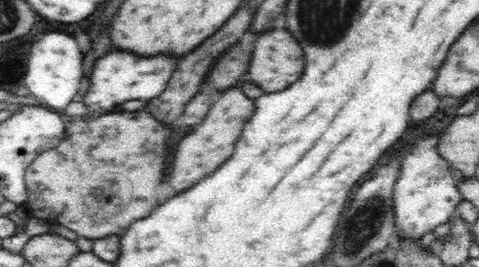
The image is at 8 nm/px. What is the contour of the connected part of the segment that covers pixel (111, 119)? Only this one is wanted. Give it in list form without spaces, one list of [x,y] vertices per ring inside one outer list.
[[[120,108],[84,122],[81,118],[65,124],[65,140],[56,148],[34,158],[26,168],[24,182],[28,201],[22,206],[29,217],[41,218],[49,224],[62,224],[79,237],[101,239],[110,235],[123,235],[135,220],[150,216],[158,202],[158,188],[166,180],[166,136],[169,128],[162,127],[143,108],[140,111],[124,111]]]

